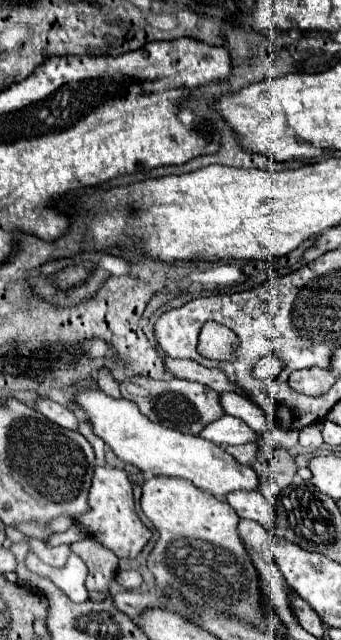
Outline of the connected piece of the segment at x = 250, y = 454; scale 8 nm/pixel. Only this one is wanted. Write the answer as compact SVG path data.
M260 442L258 444L246 444L246 446L226 446L228 454L232 454L238 462L250 464L250 466L254 464L258 450L260 450Z

